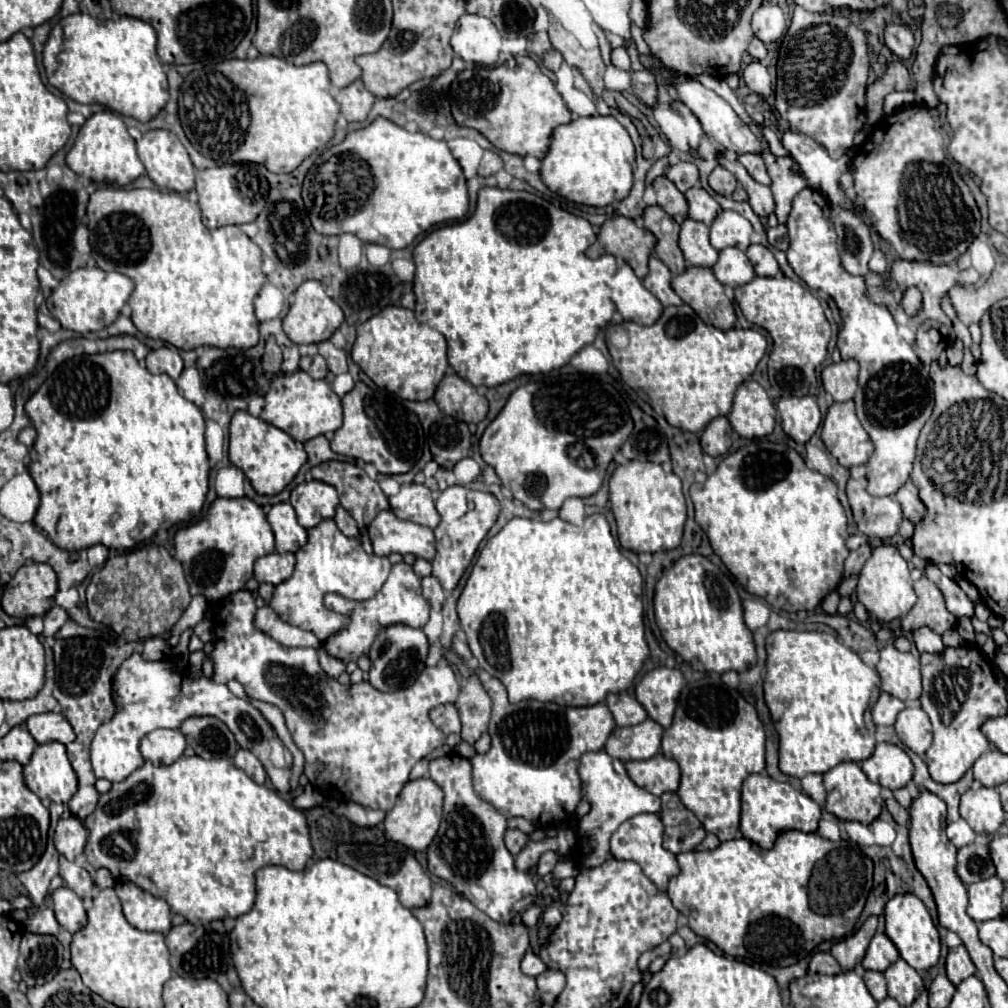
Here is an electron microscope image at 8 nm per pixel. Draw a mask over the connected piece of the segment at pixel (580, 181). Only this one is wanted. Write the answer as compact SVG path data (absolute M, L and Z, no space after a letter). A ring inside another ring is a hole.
M579 117L553 131L551 145L547 155L541 159L539 173L541 181L561 197L583 205L607 207L627 197L633 185L633 161L635 147L631 137L615 117Z

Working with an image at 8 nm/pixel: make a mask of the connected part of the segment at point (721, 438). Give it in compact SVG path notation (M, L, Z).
M717 417L703 429L701 447L711 457L725 455L729 451L729 447L731 447L731 425L729 425L727 417Z

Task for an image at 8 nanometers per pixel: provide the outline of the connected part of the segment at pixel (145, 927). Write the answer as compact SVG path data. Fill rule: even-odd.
M117 883L117 897L121 899L125 919L141 931L167 933L171 929L171 909L165 899L153 897L133 883Z

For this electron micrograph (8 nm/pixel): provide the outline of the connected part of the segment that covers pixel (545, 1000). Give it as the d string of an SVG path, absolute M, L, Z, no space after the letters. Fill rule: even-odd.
M547 969L545 973L541 973L537 977L537 999L543 1005L553 1005L555 999L557 999L557 995L563 991L563 987L565 987L563 973Z

